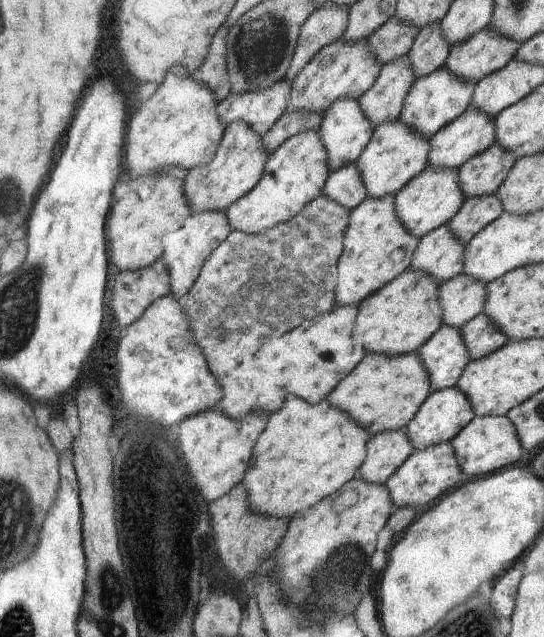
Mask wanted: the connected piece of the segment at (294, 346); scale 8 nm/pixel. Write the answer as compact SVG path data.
M340 305L330 313L312 321L304 321L282 336L265 340L259 351L243 365L236 366L224 377L218 378L223 387L224 402L218 408L224 408L224 414L233 419L242 417L244 410L266 410L266 414L278 413L286 404L288 398L302 397L305 401L318 404L336 388L343 378L352 373L367 356L367 352L357 345L355 336L355 322L359 316L359 305Z

